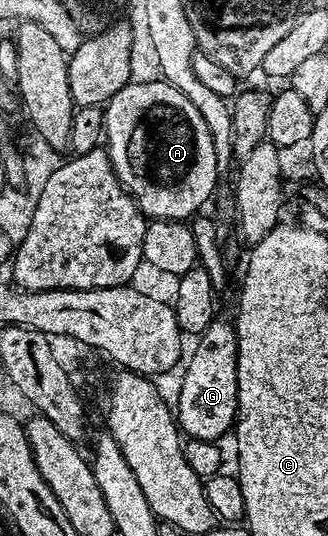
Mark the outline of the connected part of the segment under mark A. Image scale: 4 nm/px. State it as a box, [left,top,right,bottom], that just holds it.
[103,78,219,221]

